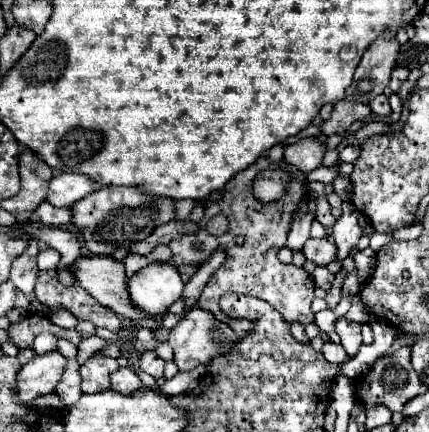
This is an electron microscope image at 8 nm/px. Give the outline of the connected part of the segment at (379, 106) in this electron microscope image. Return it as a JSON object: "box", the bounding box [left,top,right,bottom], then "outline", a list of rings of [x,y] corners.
{"box":[370,94,392,118],"outline":[[[384,94],[376,96],[374,100],[370,100],[370,108],[372,108],[372,112],[374,112],[376,116],[382,116],[382,118],[392,114],[392,110],[390,110],[390,104],[388,104],[388,98],[386,98]]]}

